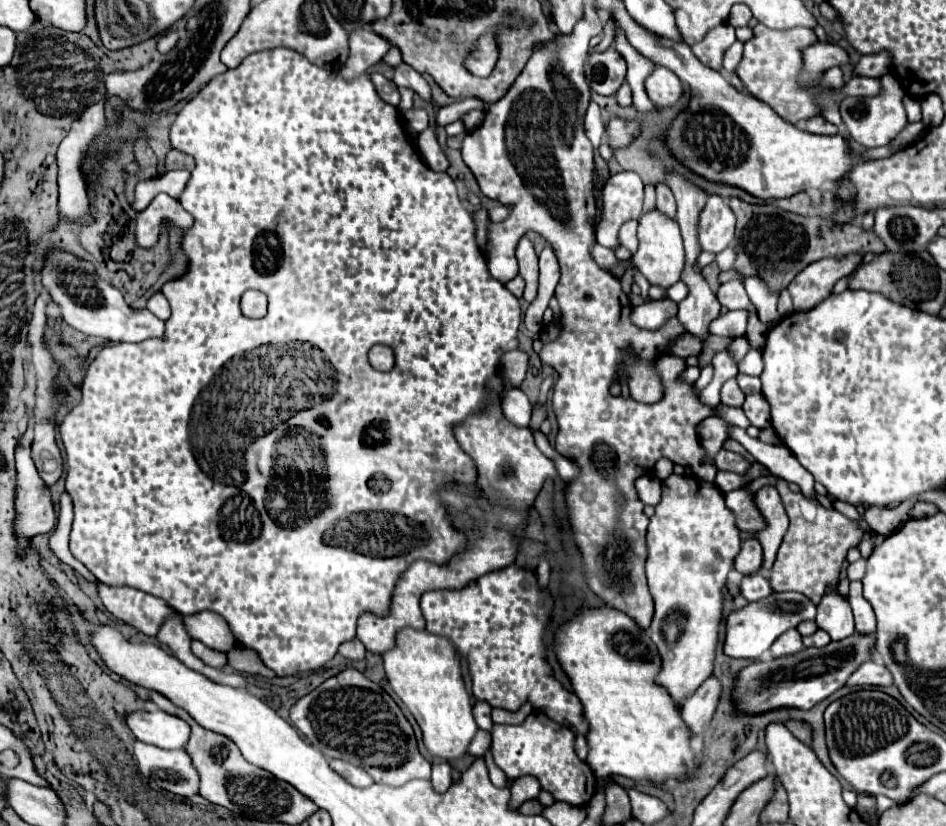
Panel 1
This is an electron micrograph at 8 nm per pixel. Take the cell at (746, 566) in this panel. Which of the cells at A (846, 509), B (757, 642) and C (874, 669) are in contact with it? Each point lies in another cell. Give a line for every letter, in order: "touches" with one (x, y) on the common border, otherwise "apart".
A: apart
B: apart
C: apart

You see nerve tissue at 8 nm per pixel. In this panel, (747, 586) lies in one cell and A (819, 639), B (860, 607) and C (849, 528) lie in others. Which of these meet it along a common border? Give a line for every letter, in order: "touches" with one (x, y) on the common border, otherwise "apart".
A: apart
B: apart
C: touches (769, 583)

